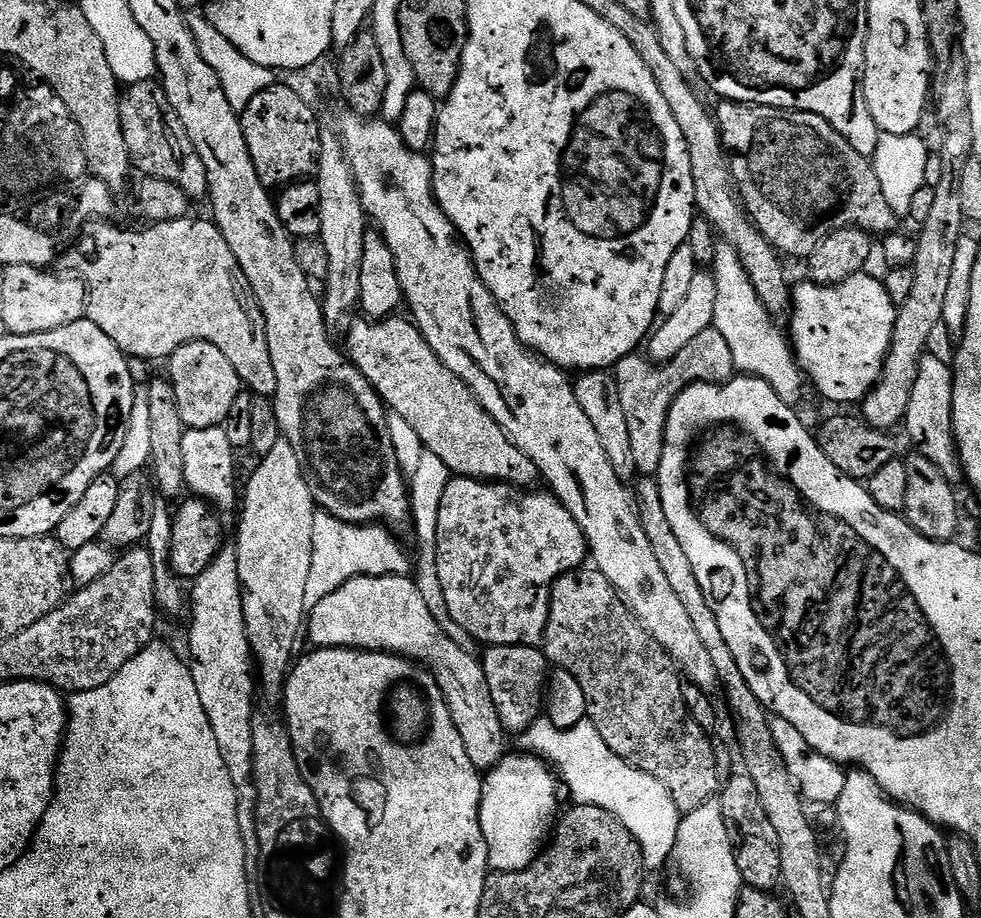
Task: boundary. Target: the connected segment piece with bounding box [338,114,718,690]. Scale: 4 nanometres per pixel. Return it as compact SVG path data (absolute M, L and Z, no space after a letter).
M347 114L340 120L340 128L338 127L338 135L340 144L344 148L346 158L352 167L352 173L356 179L356 185L360 191L360 201L364 207L364 215L369 221L374 223L375 231L379 232L384 237L386 246L390 246L390 254L394 254L394 266L398 274L398 282L400 283L400 291L402 293L403 303L408 304L411 319L414 321L420 333L426 338L426 342L430 346L430 350L434 350L434 354L438 354L440 361L446 366L446 370L450 370L453 376L457 376L470 391L476 396L476 400L489 414L494 418L494 422L498 422L498 426L502 426L502 430L512 440L514 446L518 446L518 450L522 454L526 454L526 458L530 458L530 462L534 462L534 466L540 471L543 483L550 489L552 495L557 496L566 506L566 510L570 510L570 514L574 514L574 518L578 522L578 526L582 530L584 537L588 539L588 550L590 553L591 563L602 574L606 574L608 581L614 586L616 593L624 599L625 606L630 609L632 613L639 620L640 625L646 629L651 636L656 639L659 644L664 647L666 654L670 654L670 658L677 664L679 671L683 673L689 681L695 683L698 687L705 690L712 690L717 687L718 681L716 678L716 671L714 670L714 662L710 662L710 654L706 651L706 646L698 639L698 633L694 631L694 625L690 623L690 618L686 614L686 609L682 607L680 601L674 590L670 587L670 581L666 579L666 574L662 574L662 566L658 566L658 558L654 558L654 549L650 546L650 538L646 538L646 530L642 530L640 525L639 515L634 507L633 497L626 489L625 481L618 478L618 474L614 474L614 466L610 466L610 458L606 458L606 450L602 450L602 442L598 442L598 434L594 431L594 426L590 426L590 418L586 418L586 414L582 410L582 406L578 406L578 398L576 397L576 390L571 379L567 380L565 373L557 368L555 364L549 364L547 360L531 352L528 347L518 338L518 334L514 330L514 326L510 322L510 318L503 310L500 309L500 304L490 294L490 290L482 282L482 278L476 272L476 265L472 263L472 254L467 247L462 243L461 237L458 235L455 226L446 218L446 214L440 208L440 204L436 201L436 194L432 191L432 161L427 155L410 150L402 142L400 137L399 127L393 126L389 121L383 118L369 118L367 116L358 116L355 114Z

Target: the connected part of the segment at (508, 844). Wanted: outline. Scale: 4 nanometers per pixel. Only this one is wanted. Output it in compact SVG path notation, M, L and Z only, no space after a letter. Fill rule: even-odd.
M535 754L519 755L505 755L482 780L480 825L488 847L488 867L492 872L517 872L529 868L544 851L558 820L557 773Z

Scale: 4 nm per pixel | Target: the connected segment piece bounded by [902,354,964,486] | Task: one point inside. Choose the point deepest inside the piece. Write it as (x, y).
(929, 418)

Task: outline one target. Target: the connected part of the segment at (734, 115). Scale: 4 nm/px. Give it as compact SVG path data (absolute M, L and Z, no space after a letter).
M720 102L717 105L717 108L714 108L716 125L720 128L720 139L728 153L728 166L732 170L734 187L743 203L744 211L752 219L752 223L756 225L757 230L772 243L772 247L777 252L785 257L801 256L801 258L807 258L831 232L837 232L843 228L861 228L862 231L869 234L877 234L876 232L887 234L897 227L898 217L883 197L882 188L879 186L878 176L872 168L871 159L858 154L858 150L854 150L854 146L850 146L850 142L846 142L846 138L842 138L842 134L838 134L838 130L834 130L834 126L830 126L830 122L826 122L826 118L809 112L793 112L790 108L771 108L761 104Z

